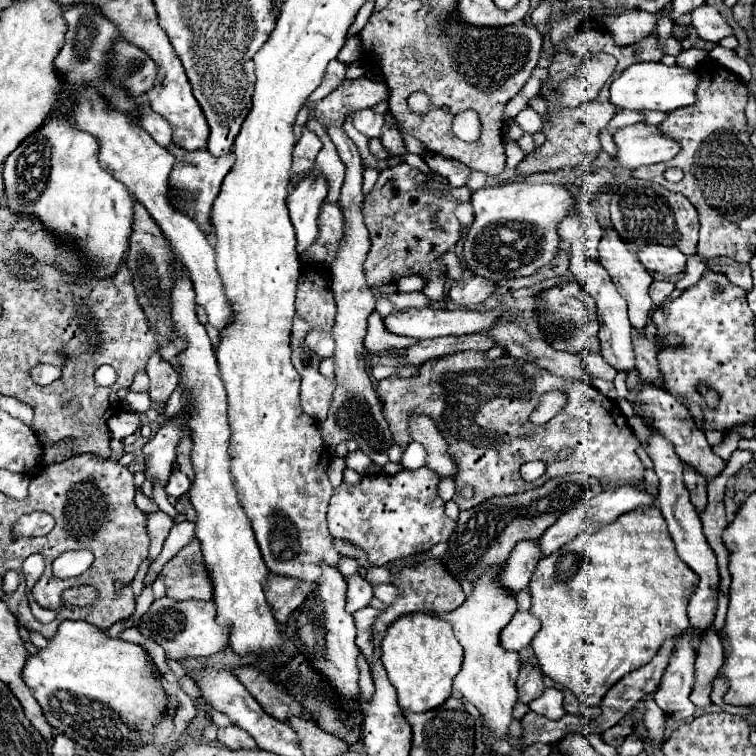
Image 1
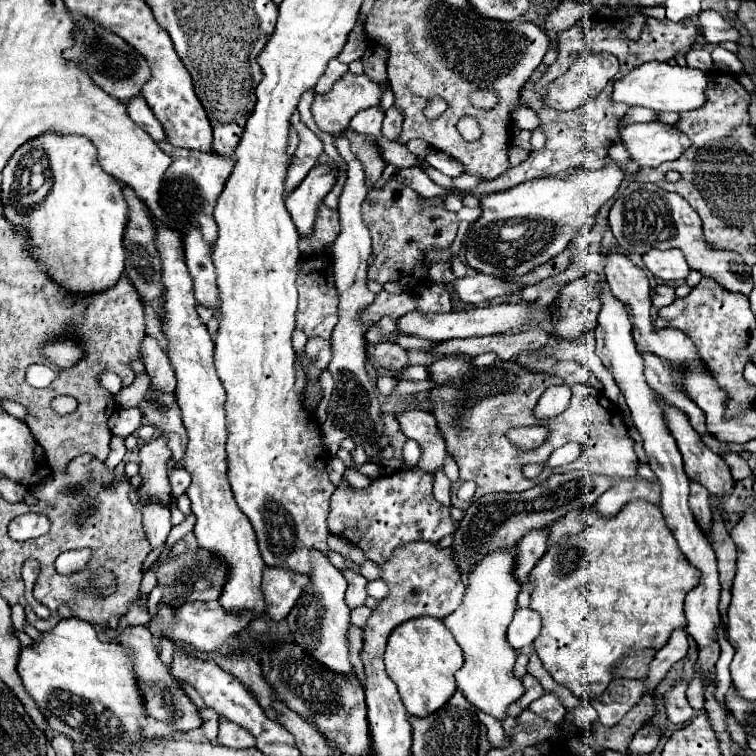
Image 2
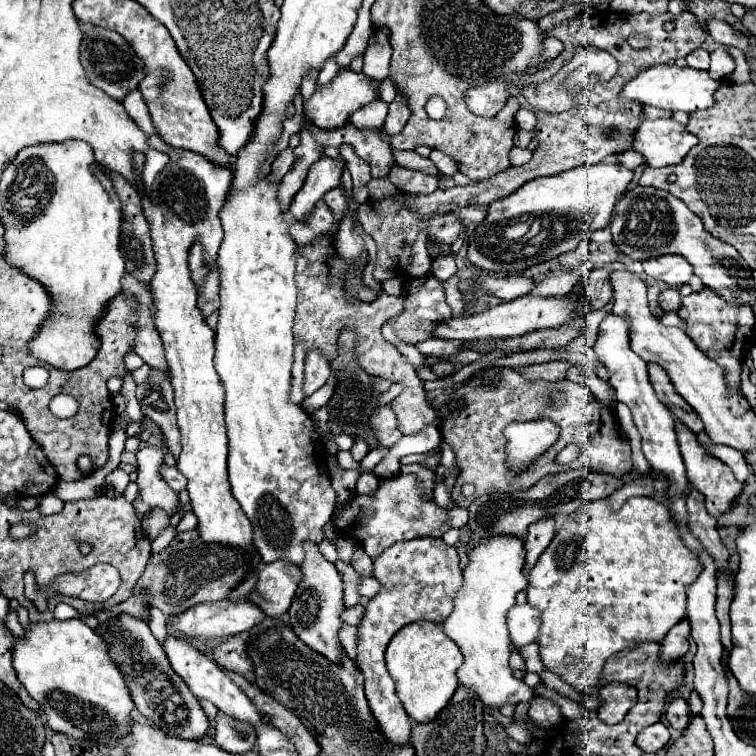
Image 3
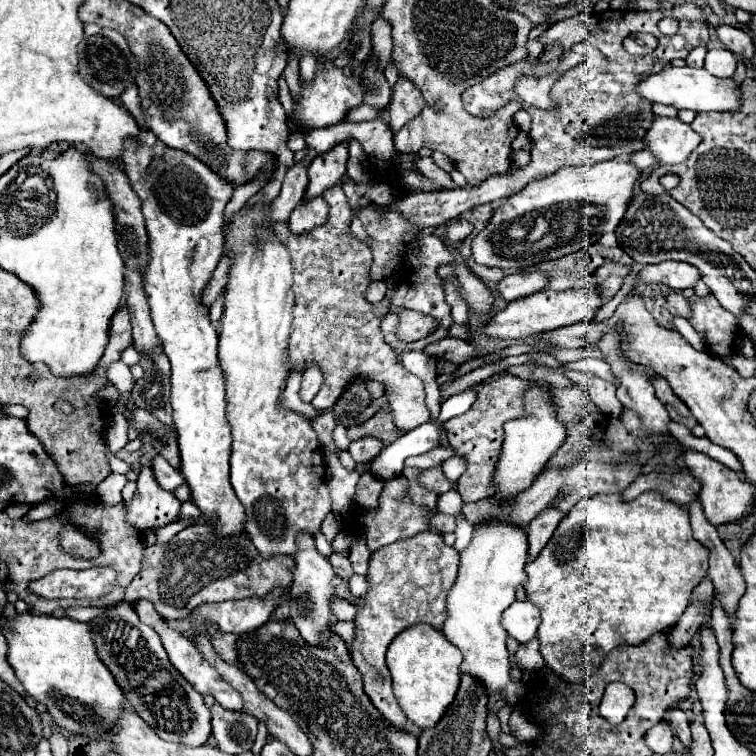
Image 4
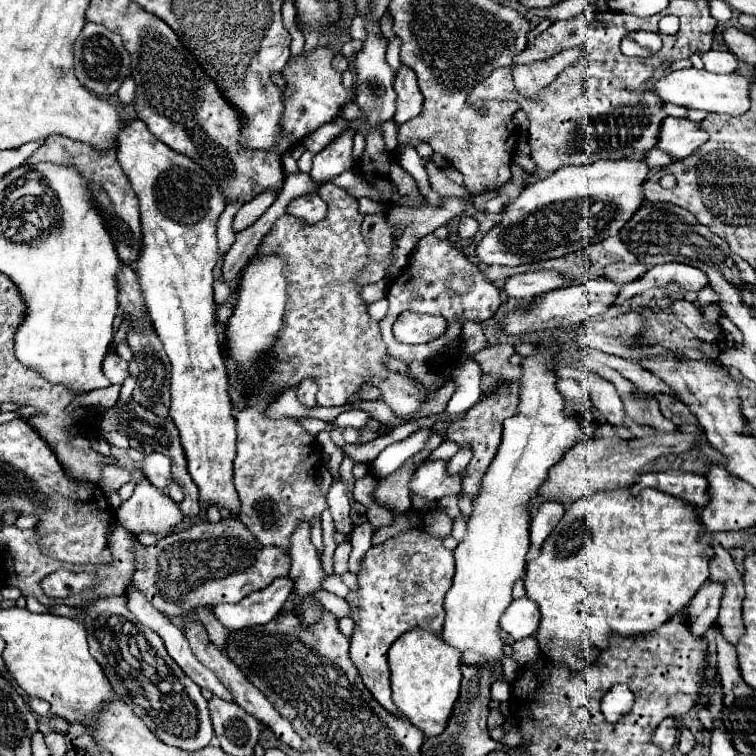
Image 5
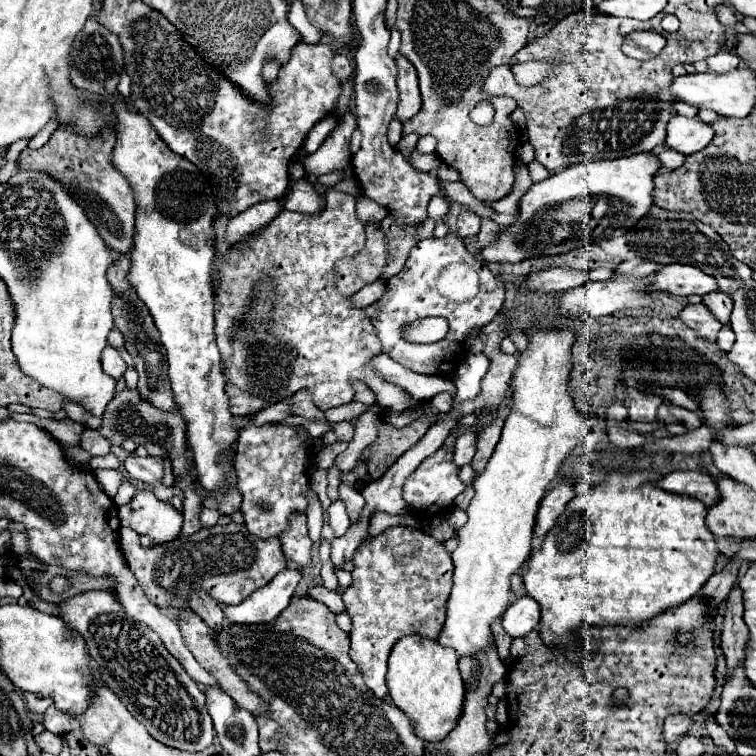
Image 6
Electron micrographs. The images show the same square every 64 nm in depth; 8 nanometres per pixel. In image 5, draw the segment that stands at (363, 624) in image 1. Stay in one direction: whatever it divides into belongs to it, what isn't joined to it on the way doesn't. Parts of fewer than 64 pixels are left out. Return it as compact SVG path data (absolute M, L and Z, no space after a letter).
M320 592L320 602L324 604L324 608L328 612L332 612L336 618L344 618L344 616L350 616L350 606L346 604L344 598L332 594L332 592Z

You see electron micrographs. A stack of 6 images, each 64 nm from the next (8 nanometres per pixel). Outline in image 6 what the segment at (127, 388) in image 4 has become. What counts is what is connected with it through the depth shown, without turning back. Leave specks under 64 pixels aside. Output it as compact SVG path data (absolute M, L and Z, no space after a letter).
M112 346L104 348L104 352L102 352L102 368L104 368L104 372L108 372L114 378L120 378L124 374L126 364L120 358L120 354L118 354L116 348L112 348Z

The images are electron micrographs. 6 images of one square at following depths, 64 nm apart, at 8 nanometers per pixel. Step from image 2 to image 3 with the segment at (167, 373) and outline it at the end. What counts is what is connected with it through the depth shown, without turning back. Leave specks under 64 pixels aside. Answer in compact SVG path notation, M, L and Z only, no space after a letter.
M138 304L138 322L136 322L136 344L134 344L134 352L150 366L150 368L158 368L158 370L168 370L166 360L164 360L164 348L162 348L162 340L160 334L154 328L152 316L148 306Z

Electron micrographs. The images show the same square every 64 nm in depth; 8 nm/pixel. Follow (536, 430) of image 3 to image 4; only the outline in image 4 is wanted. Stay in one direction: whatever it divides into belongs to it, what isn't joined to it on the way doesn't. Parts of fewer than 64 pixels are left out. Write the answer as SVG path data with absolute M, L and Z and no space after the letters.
M530 382L528 392L524 392L524 402L526 402L526 414L516 420L508 420L504 424L504 444L502 444L502 454L496 464L494 472L494 498L500 502L514 500L520 492L528 490L536 476L546 468L548 460L558 452L558 448L564 444L568 432L566 426L556 418L556 404L552 404L552 394L546 384L540 382Z

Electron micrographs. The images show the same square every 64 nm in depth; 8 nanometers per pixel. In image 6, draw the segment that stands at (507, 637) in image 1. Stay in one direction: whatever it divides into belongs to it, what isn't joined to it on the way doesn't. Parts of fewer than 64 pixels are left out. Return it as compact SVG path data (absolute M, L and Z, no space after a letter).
M520 596L504 612L502 626L512 638L522 638L524 634L536 630L540 624L540 606L530 596Z

